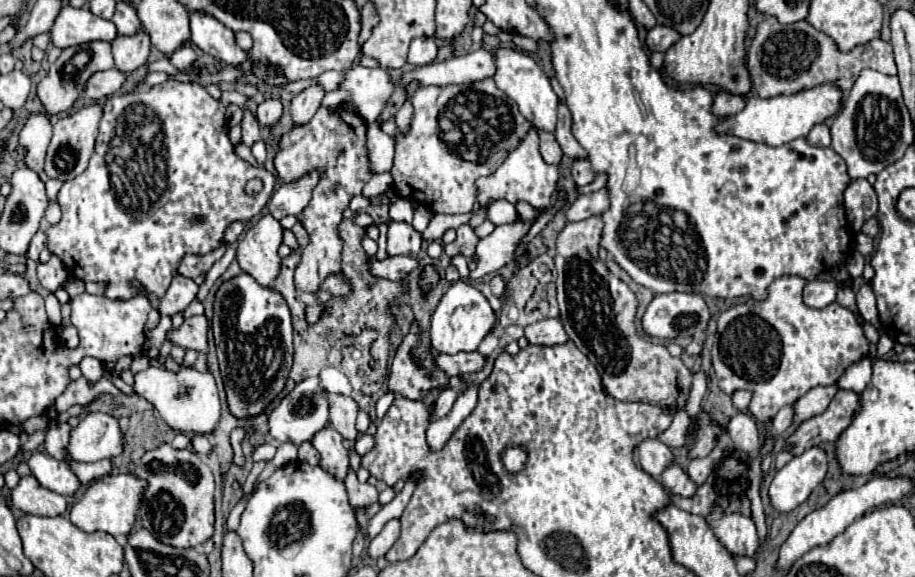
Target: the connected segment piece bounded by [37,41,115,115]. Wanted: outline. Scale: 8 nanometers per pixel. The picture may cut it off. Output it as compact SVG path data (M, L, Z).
M95 41L95 43L87 43L81 47L67 47L63 49L63 53L59 55L59 59L49 67L49 73L45 79L41 79L41 83L37 85L37 95L43 103L43 109L47 115L59 115L63 111L69 111L79 99L83 99L85 93L85 81L89 81L89 77L97 71L105 71L105 69L113 69L113 55L111 55L111 45L103 43L103 41Z

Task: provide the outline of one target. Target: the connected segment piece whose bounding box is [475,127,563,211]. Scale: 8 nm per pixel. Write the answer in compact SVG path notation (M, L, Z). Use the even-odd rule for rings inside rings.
M531 127L527 137L519 143L519 147L515 147L507 155L507 159L503 161L503 165L495 173L491 173L487 177L479 177L475 181L477 201L483 209L487 209L497 199L507 199L509 203L527 201L529 205L533 205L535 209L541 211L541 209L547 209L551 205L551 197L553 197L557 183L561 179L563 179L561 165L549 165L543 161L541 153L539 153L539 133L537 133L537 129Z

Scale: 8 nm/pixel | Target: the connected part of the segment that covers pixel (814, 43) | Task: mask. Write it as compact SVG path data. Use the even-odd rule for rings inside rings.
M765 17L749 45L747 67L755 91L761 97L777 97L785 93L797 93L801 89L815 87L825 81L837 83L845 93L857 81L861 69L875 69L885 75L897 75L893 61L891 43L881 41L879 37L867 45L859 45L849 53L841 53L835 43L821 31L813 29L807 21L797 21L793 25L781 25L775 17Z

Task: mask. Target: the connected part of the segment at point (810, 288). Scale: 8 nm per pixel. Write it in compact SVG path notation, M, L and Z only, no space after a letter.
M813 279L805 285L803 291L803 301L809 307L815 309L823 309L829 303L835 301L835 293L837 293L837 285L833 281L823 281L823 279Z

